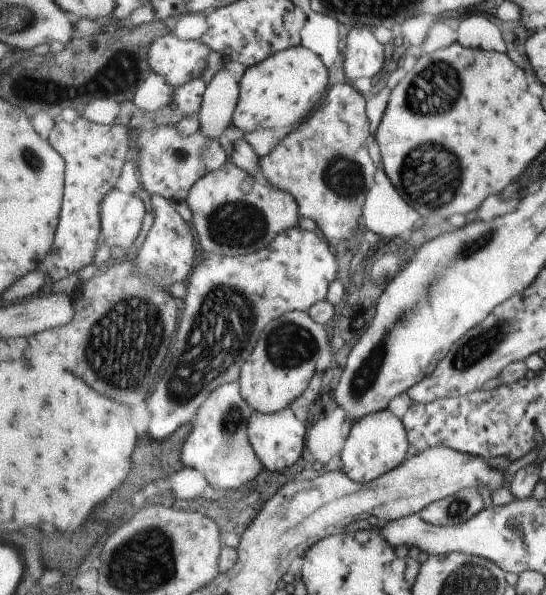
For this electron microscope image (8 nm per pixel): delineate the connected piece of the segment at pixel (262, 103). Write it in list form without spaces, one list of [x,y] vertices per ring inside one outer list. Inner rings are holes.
[[[298,45],[248,66],[239,84],[234,126],[251,133],[260,128],[294,128],[318,109],[330,88],[330,72],[316,52]]]

